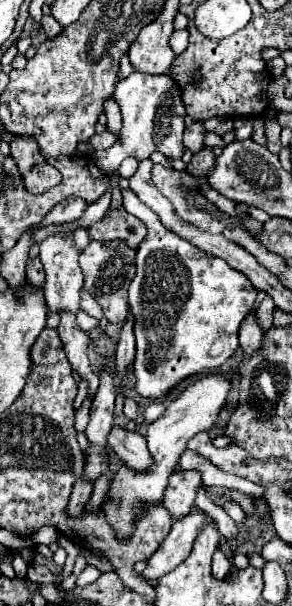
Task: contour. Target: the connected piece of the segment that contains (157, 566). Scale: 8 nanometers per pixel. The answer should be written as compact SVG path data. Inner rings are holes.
M193 506L193 510L181 522L173 524L169 534L161 542L159 550L149 558L147 568L143 570L143 576L147 580L157 580L161 574L167 574L169 570L173 570L185 558L185 554L191 552L195 538L207 524L217 526L209 514Z

